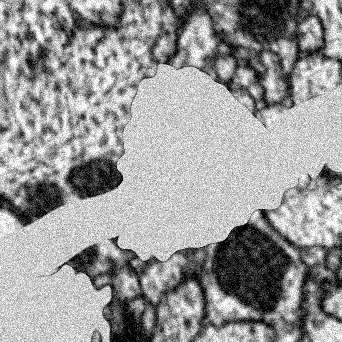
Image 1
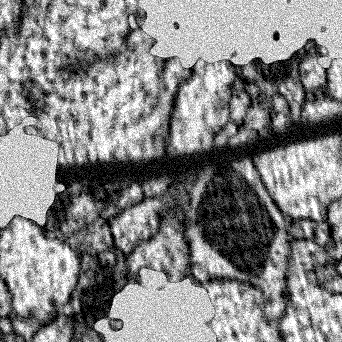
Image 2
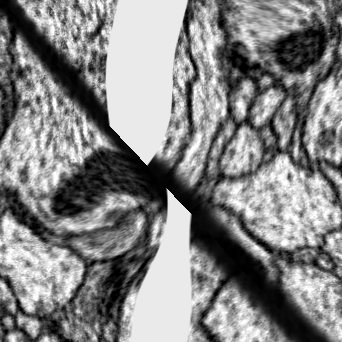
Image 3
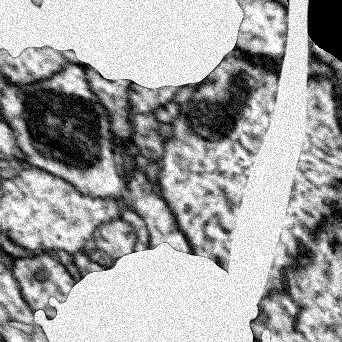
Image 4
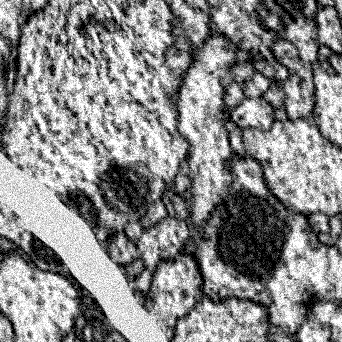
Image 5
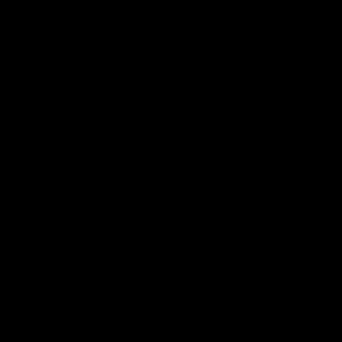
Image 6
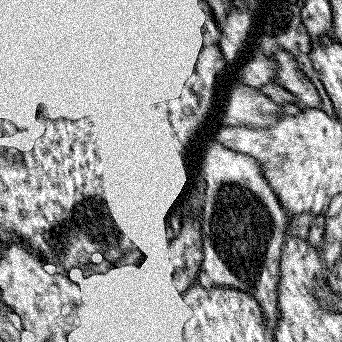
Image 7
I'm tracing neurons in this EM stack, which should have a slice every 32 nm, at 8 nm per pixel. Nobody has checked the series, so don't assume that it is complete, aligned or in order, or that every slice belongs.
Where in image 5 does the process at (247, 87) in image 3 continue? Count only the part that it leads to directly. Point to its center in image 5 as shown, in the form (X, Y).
(243, 73)

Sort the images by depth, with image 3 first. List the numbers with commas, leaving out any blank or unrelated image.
3, 4, 7, 2, 1, 5

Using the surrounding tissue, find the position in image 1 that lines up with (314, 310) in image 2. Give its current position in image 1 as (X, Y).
(327, 338)

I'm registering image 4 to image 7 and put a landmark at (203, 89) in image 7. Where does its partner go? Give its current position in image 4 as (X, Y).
(203, 245)

